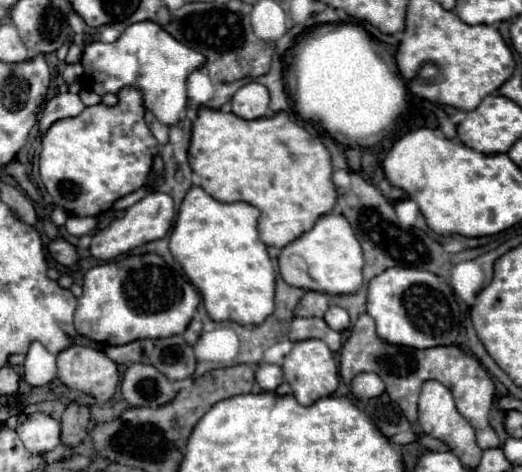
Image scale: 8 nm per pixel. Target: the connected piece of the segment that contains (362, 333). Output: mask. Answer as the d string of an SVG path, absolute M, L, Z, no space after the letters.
M361 314L359 320L355 322L351 336L341 348L341 380L349 386L353 376L359 372L375 372L381 376L381 380L387 386L389 398L401 406L405 418L415 424L417 420L417 398L421 384L425 380L437 380L443 386L447 386L453 392L455 406L459 414L473 426L477 444L481 450L489 448L499 448L501 440L493 426L489 424L489 408L495 400L495 384L485 372L485 368L479 364L475 356L465 354L459 346L437 346L437 348L427 348L427 350L415 350L415 348L405 348L405 346L393 346L377 338L375 334L375 324L369 314Z

